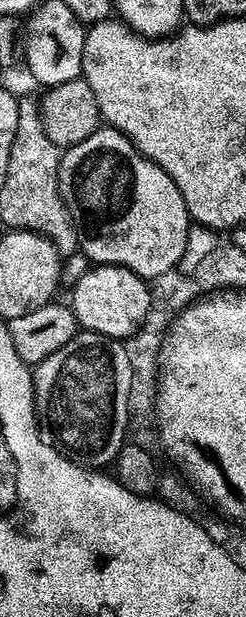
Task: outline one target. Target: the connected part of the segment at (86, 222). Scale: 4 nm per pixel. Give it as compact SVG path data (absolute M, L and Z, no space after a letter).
M100 126L83 142L62 149L55 178L59 183L59 197L79 235L79 251L91 262L96 265L116 264L144 278L152 278L176 267L193 225L185 198L181 198L181 190L177 190L173 178L169 178L157 162L141 154L125 133L110 126Z

